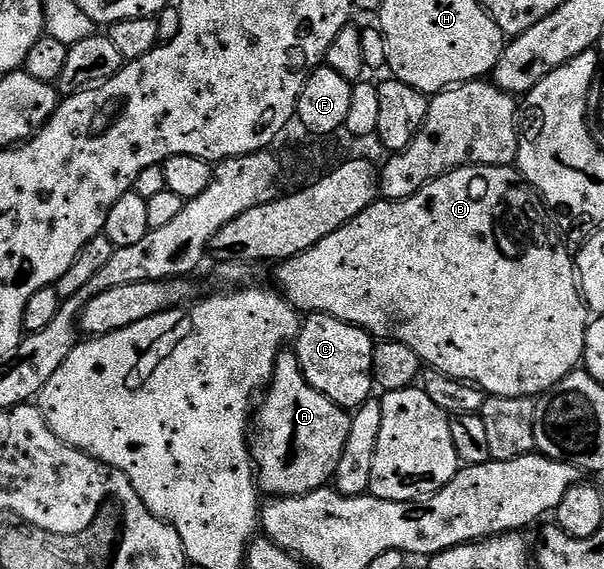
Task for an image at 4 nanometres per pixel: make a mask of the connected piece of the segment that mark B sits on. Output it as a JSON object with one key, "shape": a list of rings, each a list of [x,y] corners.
{"shape":[[[461,166],[458,170],[449,170],[444,176],[432,180],[420,192],[402,202],[379,200],[356,220],[344,224],[332,236],[324,236],[320,244],[308,248],[303,254],[289,258],[287,262],[277,263],[277,289],[283,298],[299,312],[327,314],[344,320],[361,330],[368,331],[378,340],[403,342],[420,356],[420,360],[431,370],[438,370],[462,382],[470,382],[486,391],[490,396],[512,396],[513,398],[534,398],[546,393],[564,376],[579,369],[586,356],[586,327],[588,325],[588,307],[578,285],[576,262],[566,251],[564,243],[558,239],[556,231],[550,227],[551,215],[539,193],[518,173],[514,166]]]}

